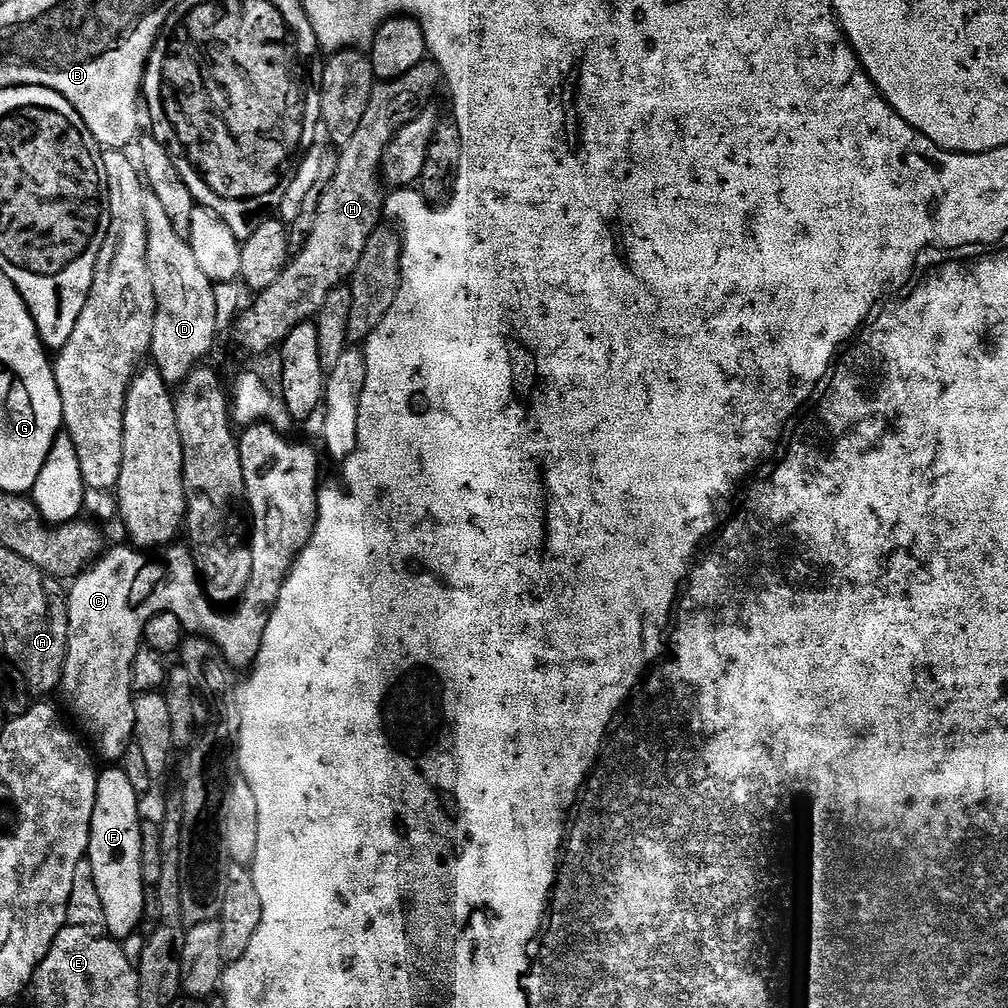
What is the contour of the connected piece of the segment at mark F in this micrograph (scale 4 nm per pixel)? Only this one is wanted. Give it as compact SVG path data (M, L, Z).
M108 766L99 773L96 778L96 801L94 802L94 814L90 822L90 842L88 843L87 862L94 874L94 886L98 886L98 898L102 898L102 914L104 915L103 927L107 935L112 938L125 938L135 933L140 927L140 919L144 916L144 864L140 859L144 856L144 832L140 829L140 802L141 797L136 795L134 787L130 786L130 781L120 766Z

